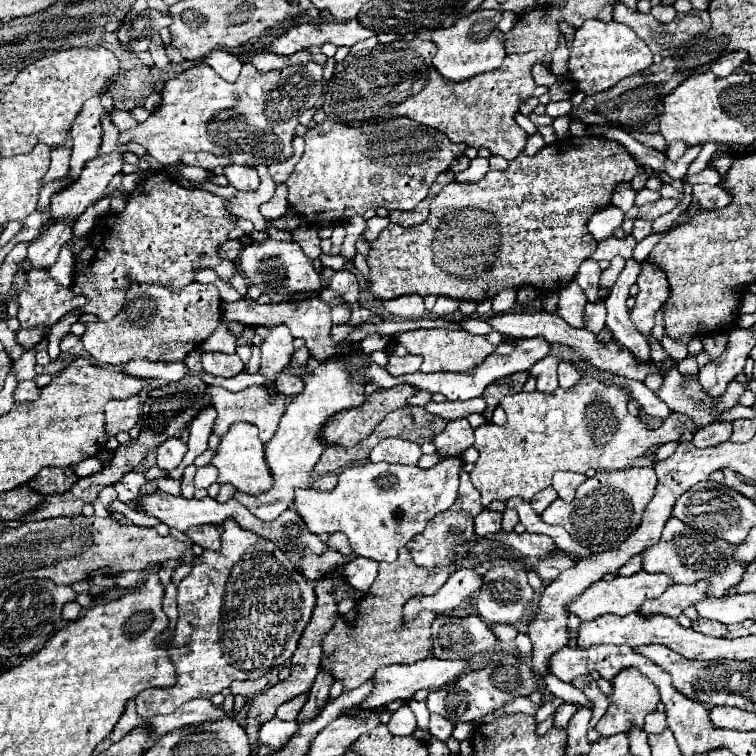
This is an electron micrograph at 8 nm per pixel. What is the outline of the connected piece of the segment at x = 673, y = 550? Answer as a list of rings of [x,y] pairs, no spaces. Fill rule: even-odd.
[[[675,518],[667,520],[667,526],[663,528],[663,536],[659,544],[655,544],[651,550],[643,552],[643,570],[645,572],[663,572],[667,574],[675,584],[695,584],[699,580],[707,582],[707,596],[725,598],[725,594],[741,582],[741,576],[747,568],[745,562],[735,562],[733,552],[735,544],[723,542],[723,538],[695,532],[689,526],[683,526],[683,522],[675,522]]]

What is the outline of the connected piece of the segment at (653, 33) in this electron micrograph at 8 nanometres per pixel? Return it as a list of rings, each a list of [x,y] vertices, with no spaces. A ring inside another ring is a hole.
[[[615,2],[613,6],[613,22],[621,22],[625,26],[629,26],[649,48],[653,54],[661,54],[663,58],[669,56],[671,52],[675,52],[681,44],[693,40],[697,34],[705,34],[711,28],[711,18],[709,12],[699,12],[699,10],[691,10],[687,14],[677,14],[669,24],[663,24],[655,18],[651,18],[651,14],[641,14],[637,10],[627,8],[623,2]]]

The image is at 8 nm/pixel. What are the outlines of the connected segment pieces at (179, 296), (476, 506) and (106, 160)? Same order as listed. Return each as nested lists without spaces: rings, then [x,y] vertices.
[[[191,282],[183,290],[169,290],[161,284],[133,284],[129,288],[123,310],[109,322],[89,322],[81,340],[89,356],[103,366],[123,366],[131,358],[183,362],[188,353],[198,348],[219,322],[221,322],[221,296],[217,286],[213,284]]]
[[[461,470],[459,472],[459,496],[457,496],[455,504],[449,510],[437,514],[421,534],[417,534],[415,538],[411,538],[411,542],[407,542],[407,548],[409,548],[415,564],[421,568],[427,568],[427,570],[433,570],[435,566],[449,566],[451,558],[453,558],[453,546],[459,542],[465,542],[467,538],[471,538],[475,534],[473,520],[481,510],[483,510],[483,506],[481,506],[479,492],[471,484],[469,474],[465,470]]]
[[[117,150],[107,156],[97,156],[87,162],[79,182],[63,192],[53,194],[51,198],[51,214],[53,218],[63,218],[65,222],[75,222],[75,218],[91,204],[95,204],[115,174],[123,168],[123,152]]]

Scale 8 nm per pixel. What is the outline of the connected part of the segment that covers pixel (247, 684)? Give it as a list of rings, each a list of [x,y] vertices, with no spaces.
[[[263,676],[263,678],[259,678],[259,680],[233,682],[233,684],[231,684],[231,692],[233,692],[233,694],[241,694],[241,696],[245,696],[245,698],[253,700],[259,692],[263,692],[263,690],[267,688],[267,684],[269,684],[269,680],[267,680],[265,676]]]

